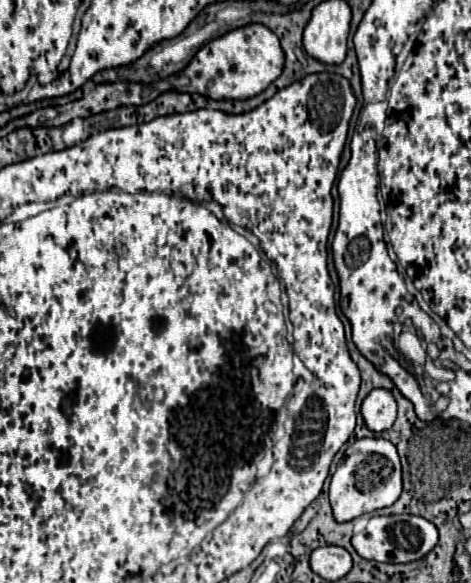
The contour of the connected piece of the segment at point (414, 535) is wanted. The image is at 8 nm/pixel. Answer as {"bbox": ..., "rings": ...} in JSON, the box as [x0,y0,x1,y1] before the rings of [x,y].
{"bbox":[353,516,439,564],"rings":[[[373,516],[367,528],[353,536],[353,548],[365,560],[389,562],[389,564],[407,564],[425,558],[439,542],[439,532],[435,524],[421,516]]]}

